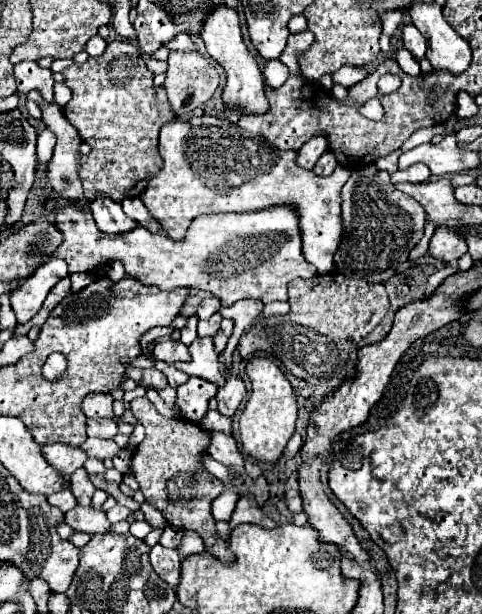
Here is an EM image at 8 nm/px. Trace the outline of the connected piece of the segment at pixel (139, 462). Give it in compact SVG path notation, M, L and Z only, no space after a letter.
M147 397L133 401L133 415L141 421L141 425L145 425L147 433L141 445L137 445L131 461L131 473L137 477L145 501L155 505L171 527L197 531L205 541L205 549L221 563L233 563L235 555L217 535L215 519L211 515L211 501L219 497L225 487L203 467L203 455L209 447L209 433L181 417L163 417Z

